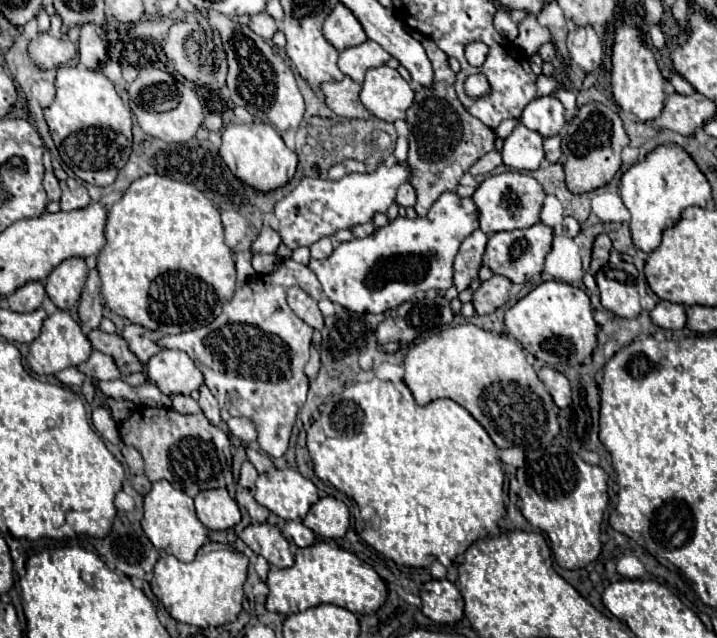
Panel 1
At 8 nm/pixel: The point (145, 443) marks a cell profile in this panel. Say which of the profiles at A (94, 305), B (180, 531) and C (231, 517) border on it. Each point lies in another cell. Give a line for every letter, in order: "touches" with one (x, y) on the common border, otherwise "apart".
A: apart
B: touches (174, 486)
C: touches (207, 489)

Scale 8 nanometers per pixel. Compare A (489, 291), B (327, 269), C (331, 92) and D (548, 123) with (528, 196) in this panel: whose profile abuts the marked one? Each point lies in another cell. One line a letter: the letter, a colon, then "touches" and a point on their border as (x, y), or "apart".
A: apart
B: touches (476, 209)
C: apart
D: apart

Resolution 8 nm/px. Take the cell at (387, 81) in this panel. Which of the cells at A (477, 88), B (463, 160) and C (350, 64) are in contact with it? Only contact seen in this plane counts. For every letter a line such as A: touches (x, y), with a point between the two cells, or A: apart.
A: apart
B: touches (411, 103)
C: touches (370, 68)

